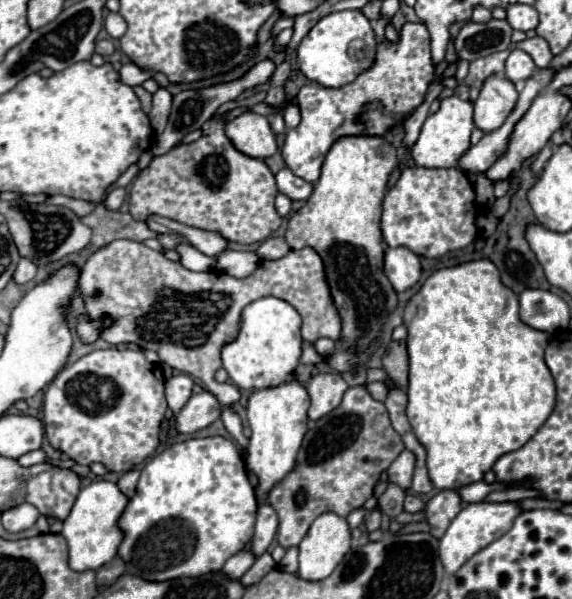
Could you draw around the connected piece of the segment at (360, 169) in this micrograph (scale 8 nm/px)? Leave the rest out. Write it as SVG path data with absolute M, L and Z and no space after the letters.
M345 137L327 153L321 177L307 203L289 217L285 239L291 249L311 247L319 253L333 305L341 317L339 343L365 357L381 335L387 317L399 305L397 293L383 271L381 213L387 181L397 167L397 151L387 139Z

